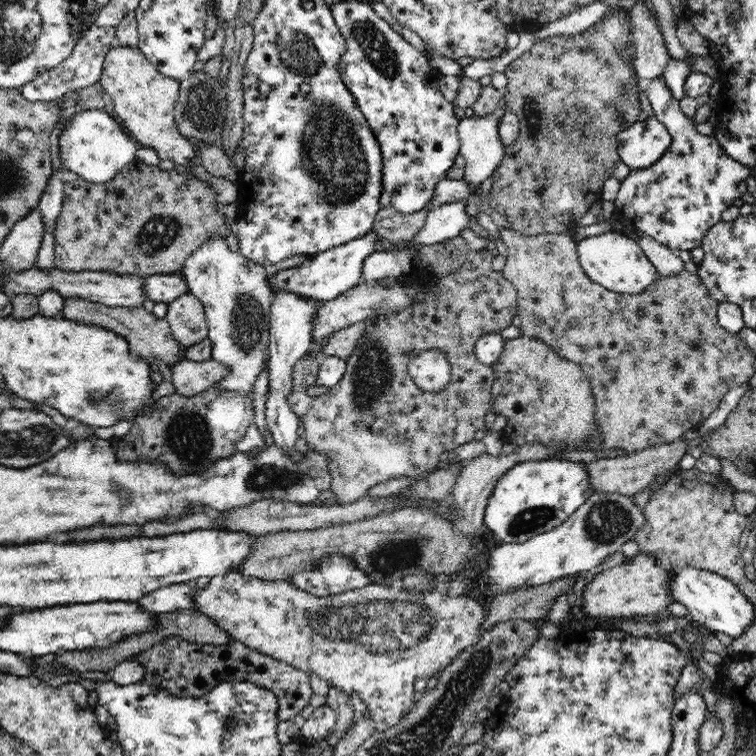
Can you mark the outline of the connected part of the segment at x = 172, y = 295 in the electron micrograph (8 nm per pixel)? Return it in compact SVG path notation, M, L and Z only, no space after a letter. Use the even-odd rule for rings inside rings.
M155 274L143 277L143 289L146 298L154 303L171 303L178 296L190 293L186 281L179 275Z

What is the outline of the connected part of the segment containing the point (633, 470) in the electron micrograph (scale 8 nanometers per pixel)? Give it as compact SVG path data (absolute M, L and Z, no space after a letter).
M678 438L672 443L662 443L661 446L649 447L625 457L595 459L593 462L588 462L588 473L594 485L594 492L607 491L624 495L642 492L656 477L679 465L682 457L689 453L686 449L689 442L689 440L681 441L681 438Z

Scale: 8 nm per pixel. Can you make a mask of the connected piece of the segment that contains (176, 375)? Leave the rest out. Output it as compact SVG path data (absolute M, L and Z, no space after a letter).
M218 359L180 360L171 367L172 386L178 395L196 396L220 385L230 376L230 367Z

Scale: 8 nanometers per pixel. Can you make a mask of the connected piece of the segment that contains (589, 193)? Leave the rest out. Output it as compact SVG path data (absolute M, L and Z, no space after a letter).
M612 7L611 14L588 28L584 36L586 46L576 46L576 36L571 40L571 36L564 35L535 42L530 51L503 71L508 79L503 98L507 110L519 120L519 135L506 148L504 159L491 174L489 204L495 212L506 216L512 229L524 236L574 231L590 206L602 200L604 183L613 176L614 164L619 161L618 134L638 122L642 111L638 94L644 83L625 54L632 43L628 9Z

